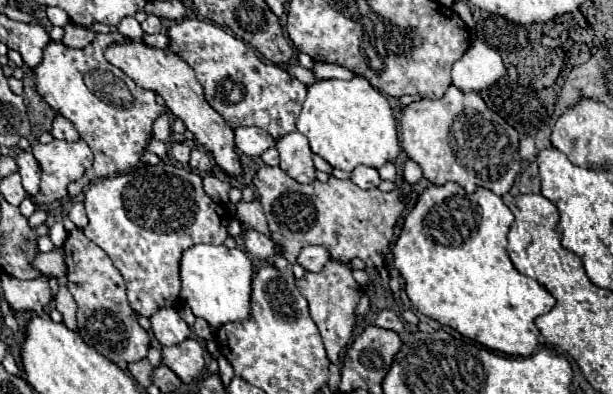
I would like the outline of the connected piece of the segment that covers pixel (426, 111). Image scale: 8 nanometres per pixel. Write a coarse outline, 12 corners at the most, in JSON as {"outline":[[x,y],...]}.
{"outline":[[450,86],[412,102],[401,146],[432,184],[504,196],[518,132]]}

